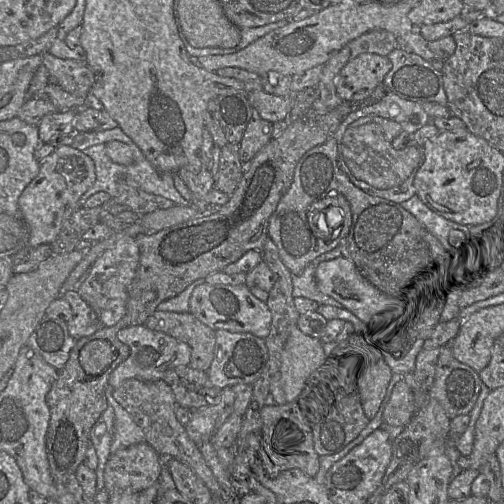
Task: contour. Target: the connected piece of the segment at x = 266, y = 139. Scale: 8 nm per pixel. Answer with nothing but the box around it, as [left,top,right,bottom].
[239,110,273,164]

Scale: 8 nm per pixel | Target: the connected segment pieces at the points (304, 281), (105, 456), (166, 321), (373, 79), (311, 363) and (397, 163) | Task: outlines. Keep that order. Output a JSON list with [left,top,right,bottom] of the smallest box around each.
[[292,247,343,308],[89,405,115,492],[144,310,216,372],[336,53,391,102],[280,325,326,402],[334,92,432,204]]

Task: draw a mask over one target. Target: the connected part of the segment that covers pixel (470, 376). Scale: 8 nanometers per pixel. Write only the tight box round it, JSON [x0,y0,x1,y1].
[428,345,482,420]

